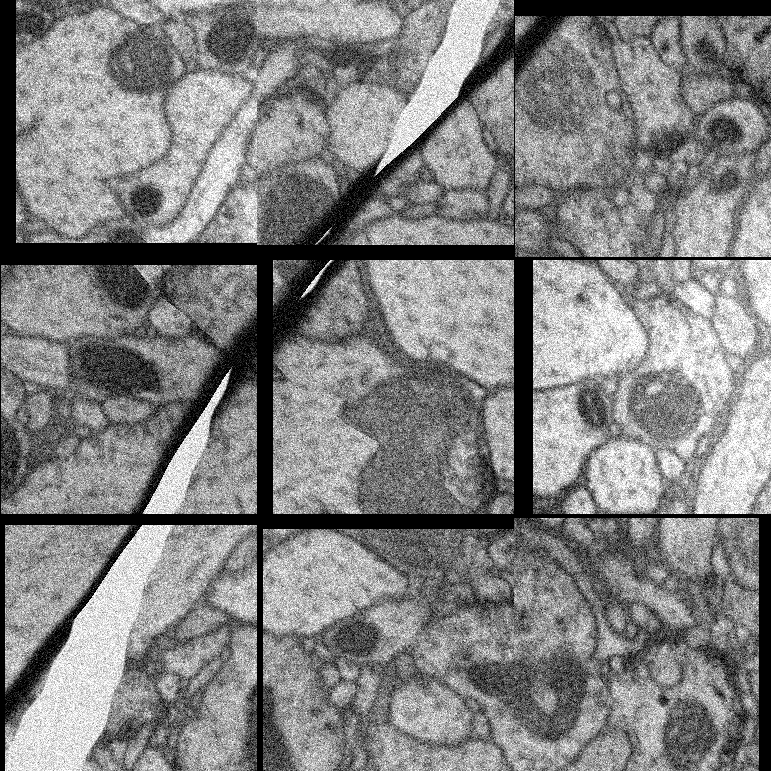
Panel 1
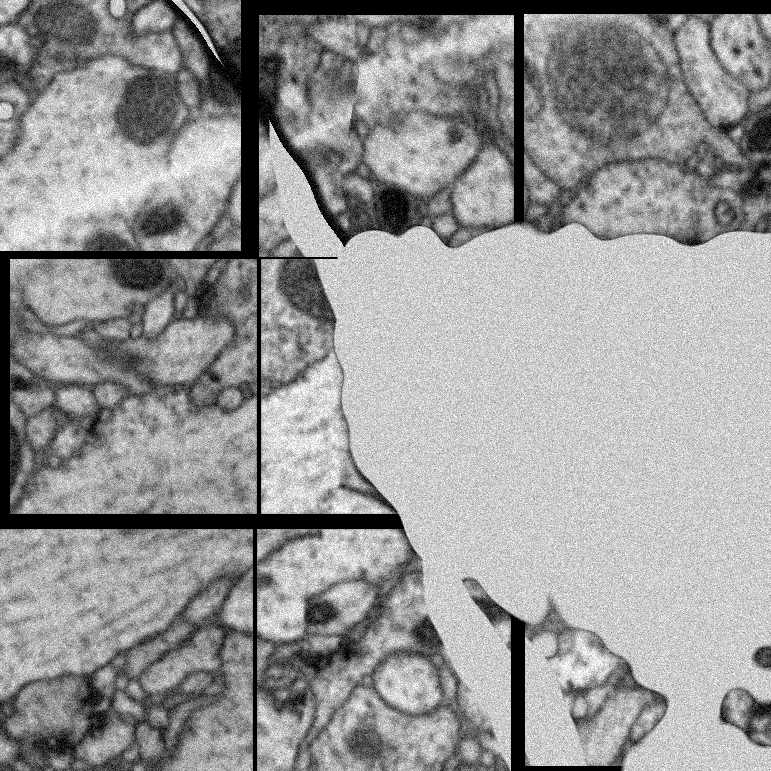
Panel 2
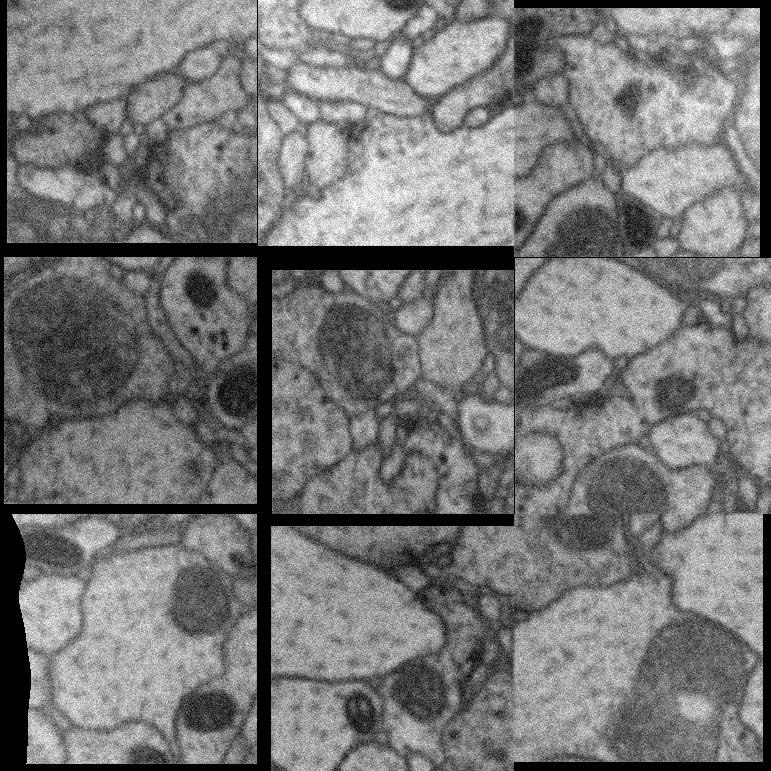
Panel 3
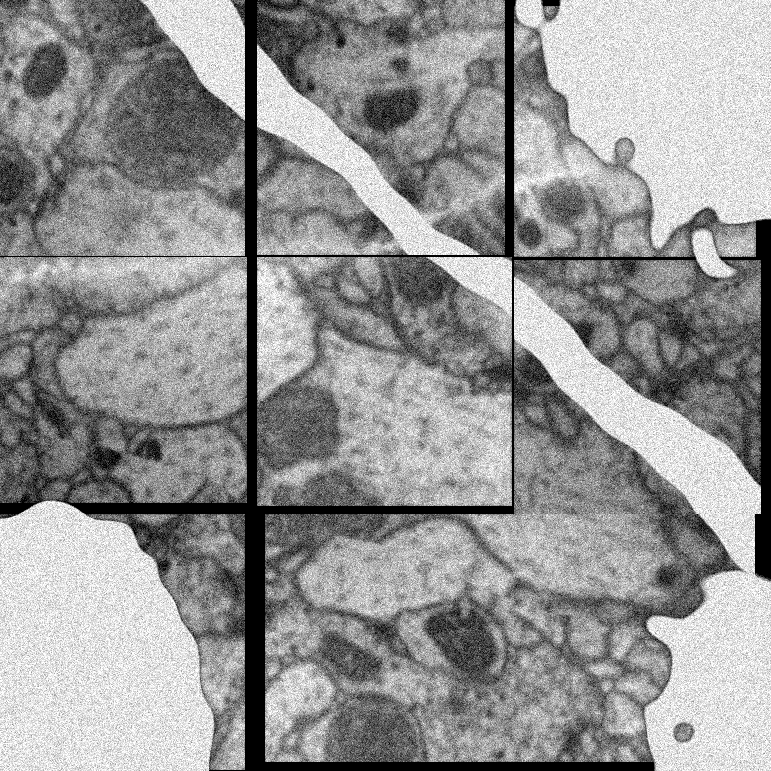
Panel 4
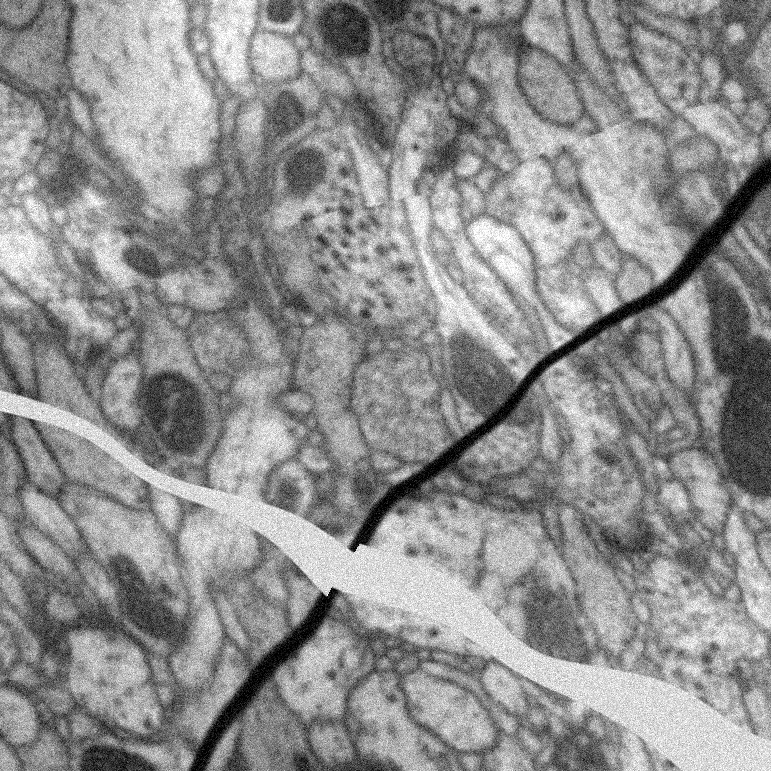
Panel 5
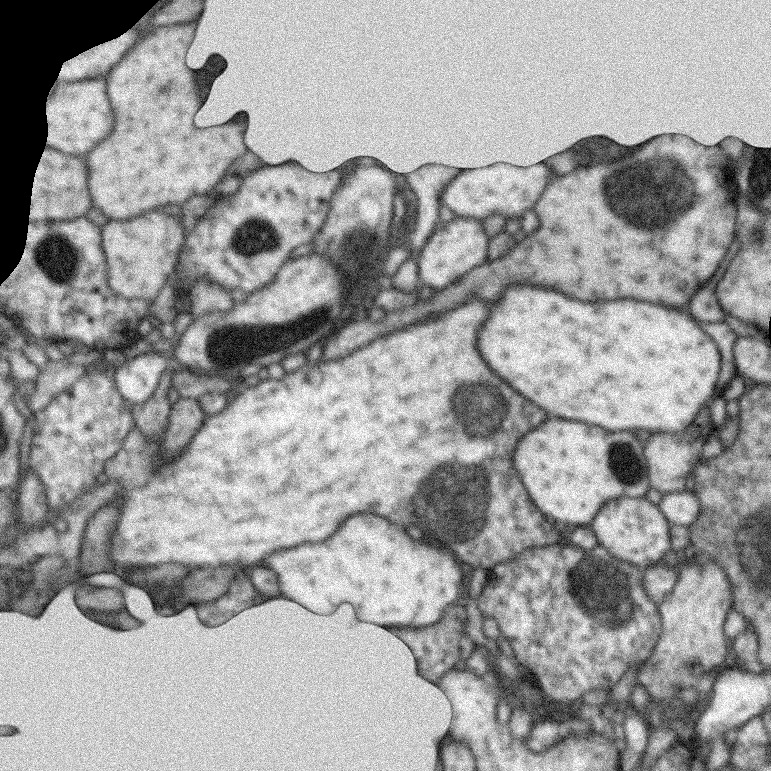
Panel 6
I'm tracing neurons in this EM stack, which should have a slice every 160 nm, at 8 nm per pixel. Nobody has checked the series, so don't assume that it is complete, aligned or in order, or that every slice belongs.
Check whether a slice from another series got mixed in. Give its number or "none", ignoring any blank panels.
5

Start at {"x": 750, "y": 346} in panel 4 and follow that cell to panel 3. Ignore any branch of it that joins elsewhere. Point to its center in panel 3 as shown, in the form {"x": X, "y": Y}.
{"x": 346, "y": 112}

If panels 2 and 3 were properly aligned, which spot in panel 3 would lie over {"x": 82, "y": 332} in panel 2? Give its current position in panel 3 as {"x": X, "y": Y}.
{"x": 324, "y": 47}

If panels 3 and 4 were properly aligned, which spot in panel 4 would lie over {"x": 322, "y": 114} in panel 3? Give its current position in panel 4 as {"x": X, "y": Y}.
{"x": 721, "y": 377}

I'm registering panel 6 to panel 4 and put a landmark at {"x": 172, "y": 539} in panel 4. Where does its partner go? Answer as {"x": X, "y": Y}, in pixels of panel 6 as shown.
{"x": 542, "y": 531}

